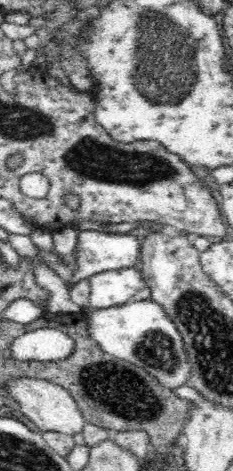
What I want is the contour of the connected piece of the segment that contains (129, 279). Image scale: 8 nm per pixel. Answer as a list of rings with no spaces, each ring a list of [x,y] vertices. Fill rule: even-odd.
[[[135,268],[109,270],[93,274],[87,279],[90,306],[84,312],[125,304],[144,286],[142,275]]]

